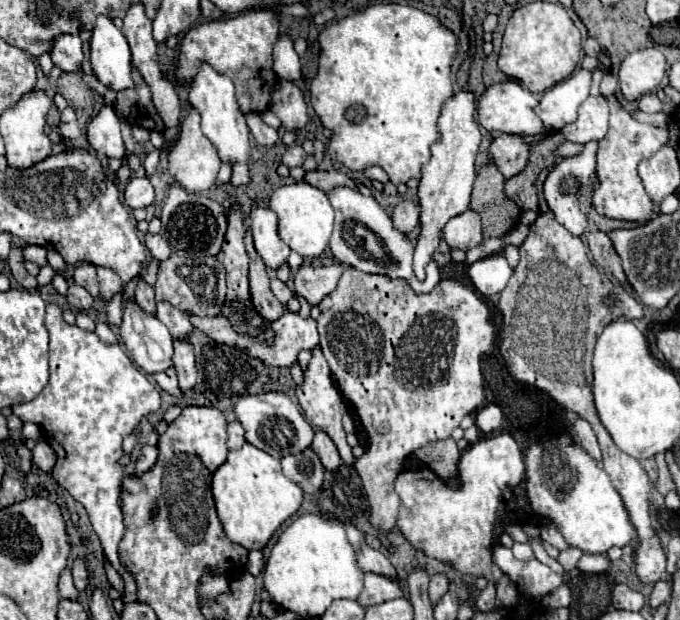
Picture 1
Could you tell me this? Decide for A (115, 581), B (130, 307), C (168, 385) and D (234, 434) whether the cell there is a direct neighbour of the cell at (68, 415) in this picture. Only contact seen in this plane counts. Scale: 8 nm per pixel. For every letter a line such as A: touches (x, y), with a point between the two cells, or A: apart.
A: touches (118, 572)
B: touches (132, 360)
C: touches (156, 386)
D: apart

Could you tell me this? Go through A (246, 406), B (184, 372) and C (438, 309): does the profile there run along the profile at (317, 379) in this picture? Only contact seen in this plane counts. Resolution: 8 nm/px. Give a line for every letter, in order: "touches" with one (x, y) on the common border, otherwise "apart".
A: touches (304, 415)
B: apart
C: touches (331, 373)

